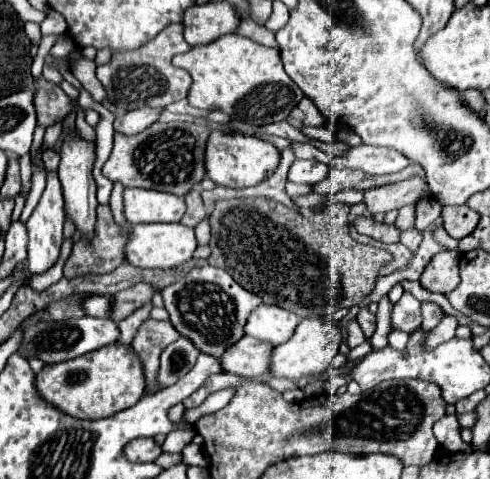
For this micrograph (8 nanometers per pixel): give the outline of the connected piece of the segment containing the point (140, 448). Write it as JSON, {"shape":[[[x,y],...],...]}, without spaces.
{"shape":[[[133,439],[125,445],[125,455],[133,463],[149,463],[161,455],[161,447],[155,439]]]}

